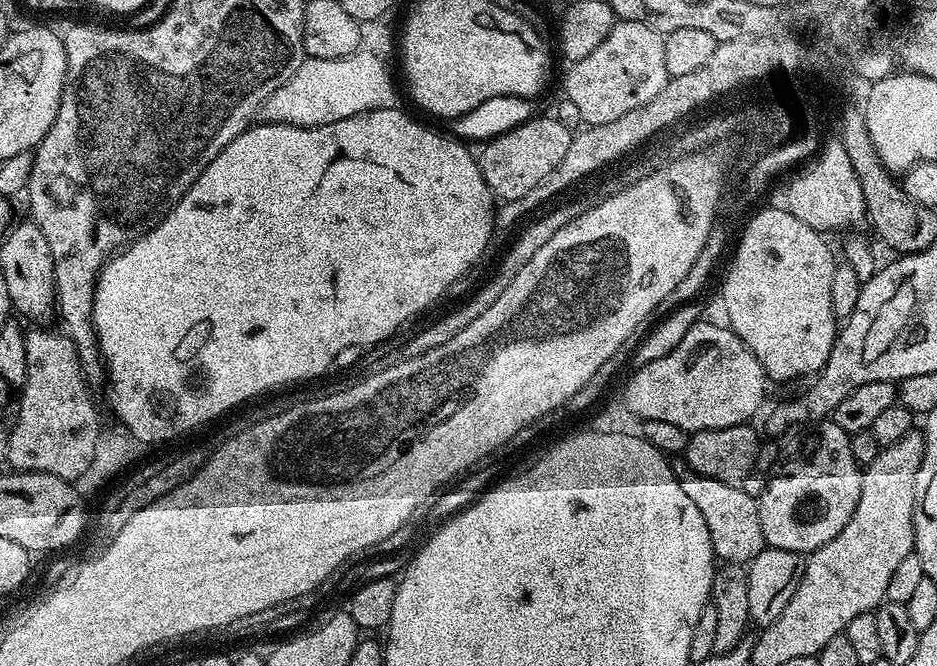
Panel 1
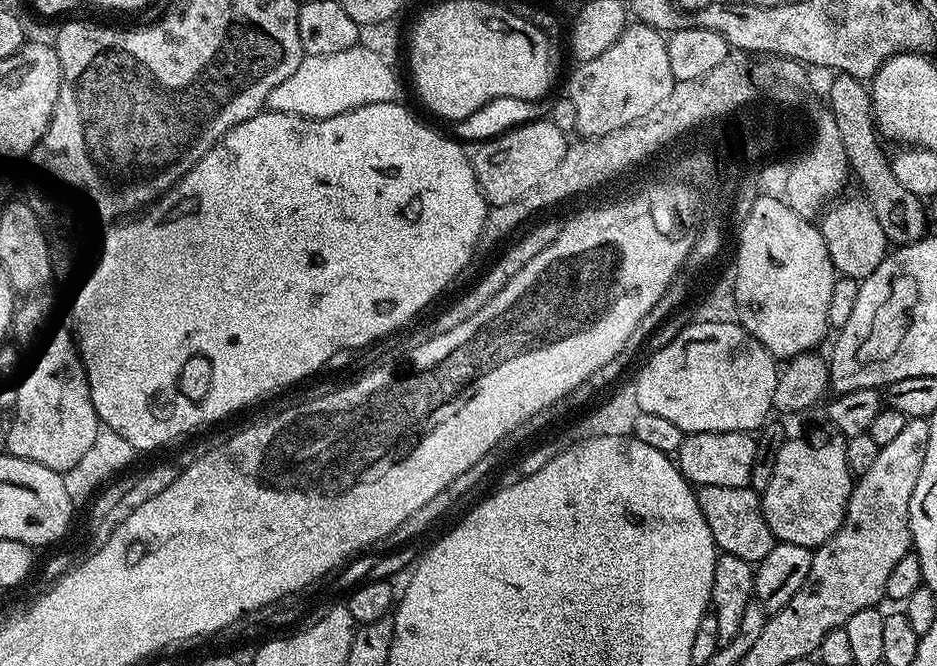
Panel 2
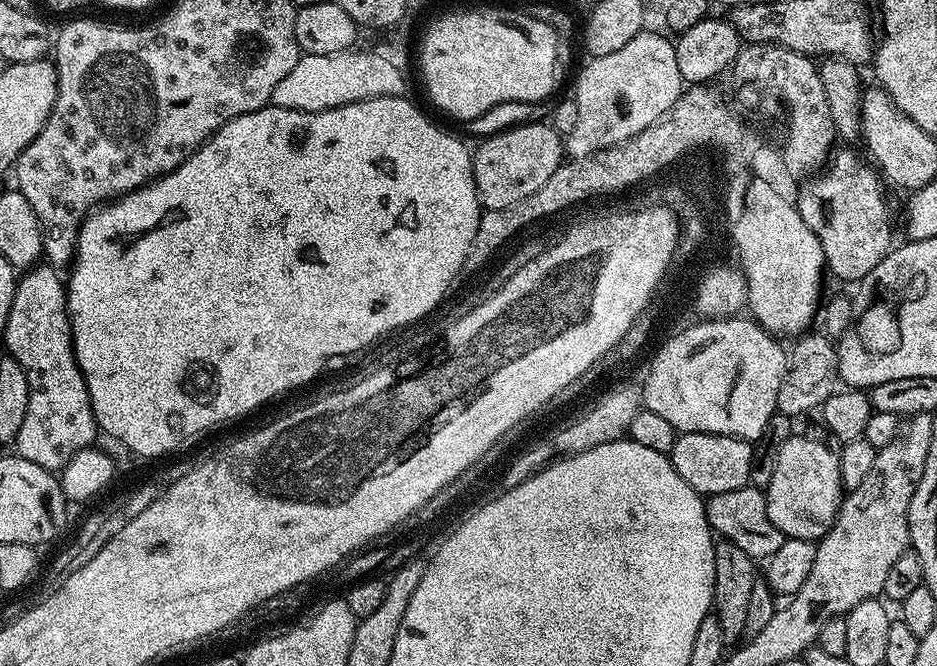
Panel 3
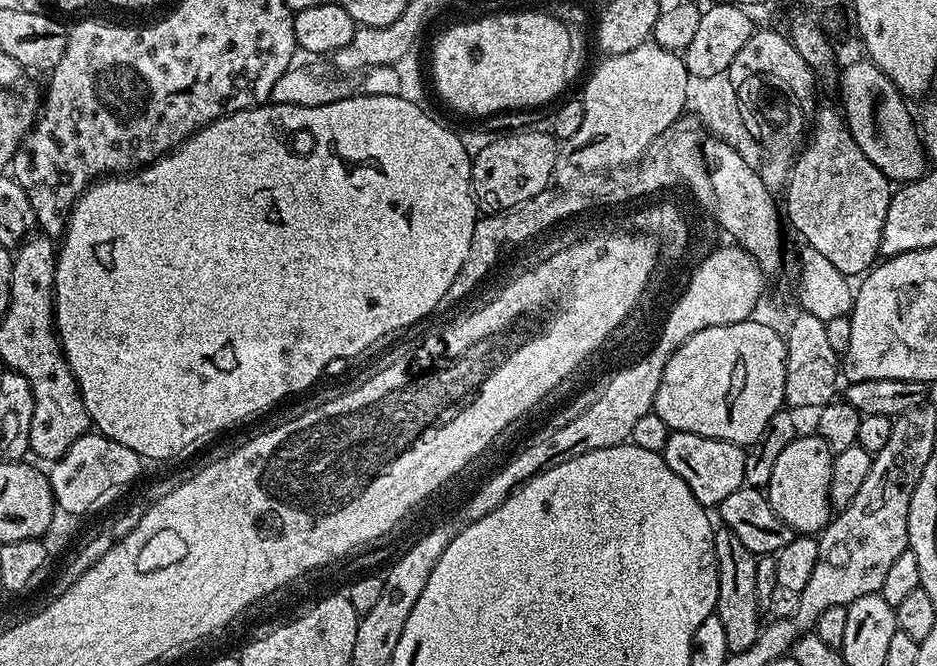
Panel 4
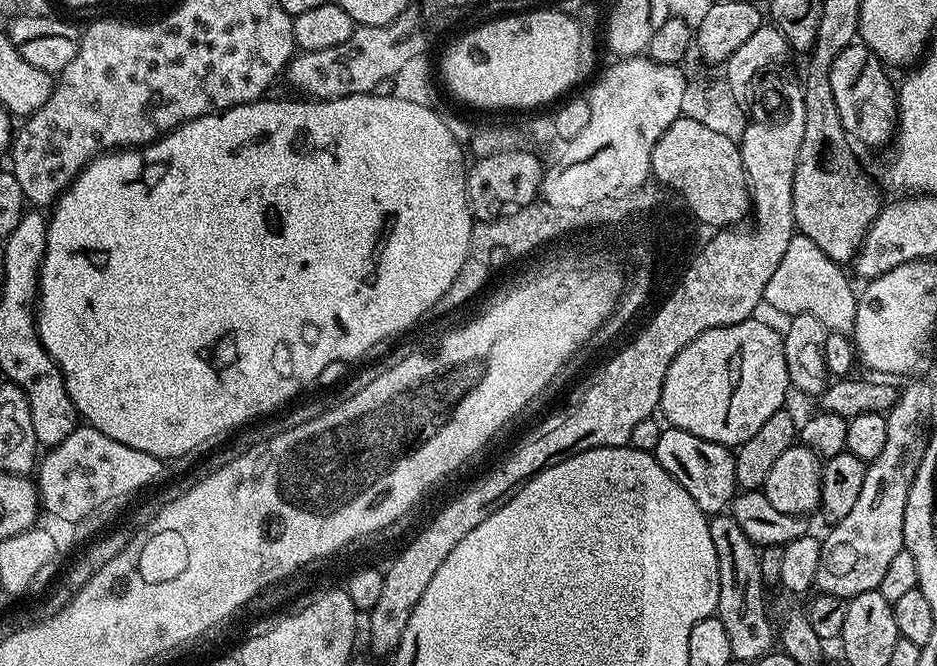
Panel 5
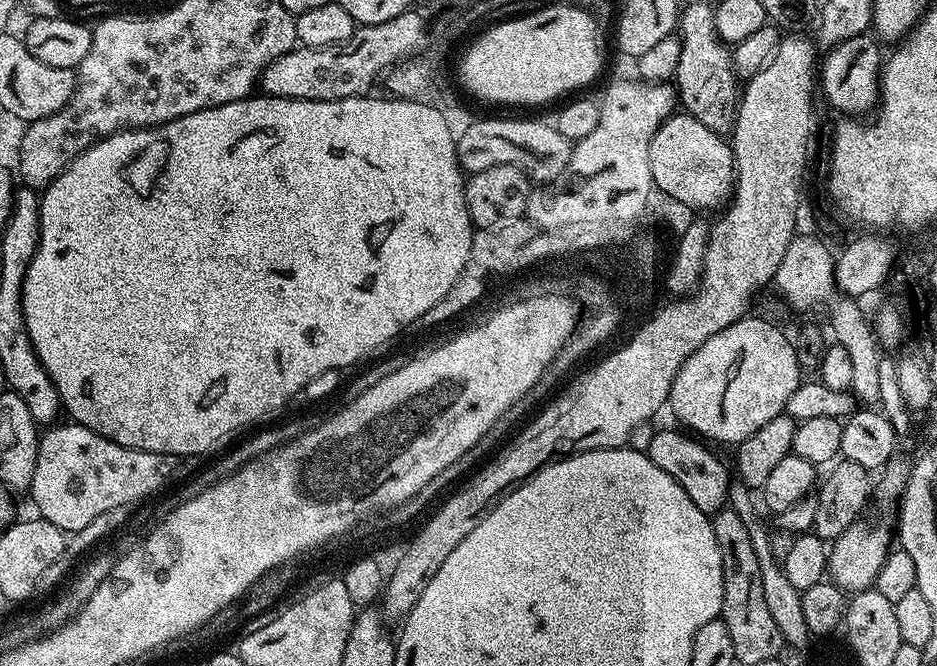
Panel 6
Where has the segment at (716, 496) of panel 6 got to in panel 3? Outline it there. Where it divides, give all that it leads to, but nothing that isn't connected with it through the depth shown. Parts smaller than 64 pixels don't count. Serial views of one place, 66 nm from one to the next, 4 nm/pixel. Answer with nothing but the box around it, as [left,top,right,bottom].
[670,432,752,498]

